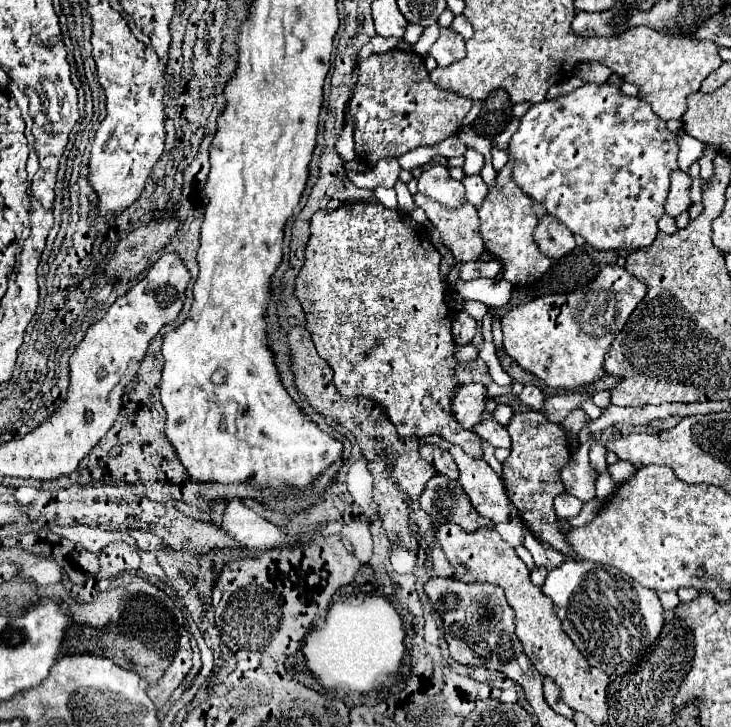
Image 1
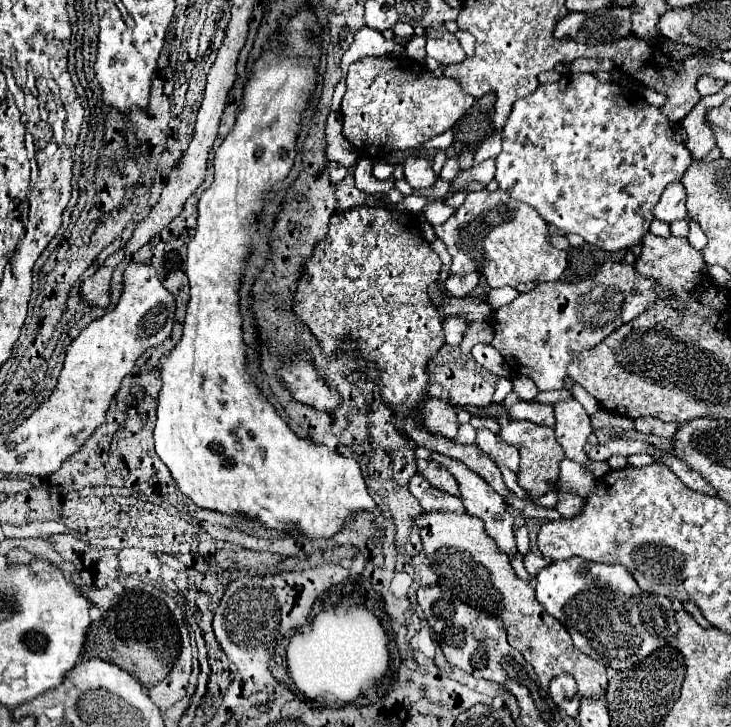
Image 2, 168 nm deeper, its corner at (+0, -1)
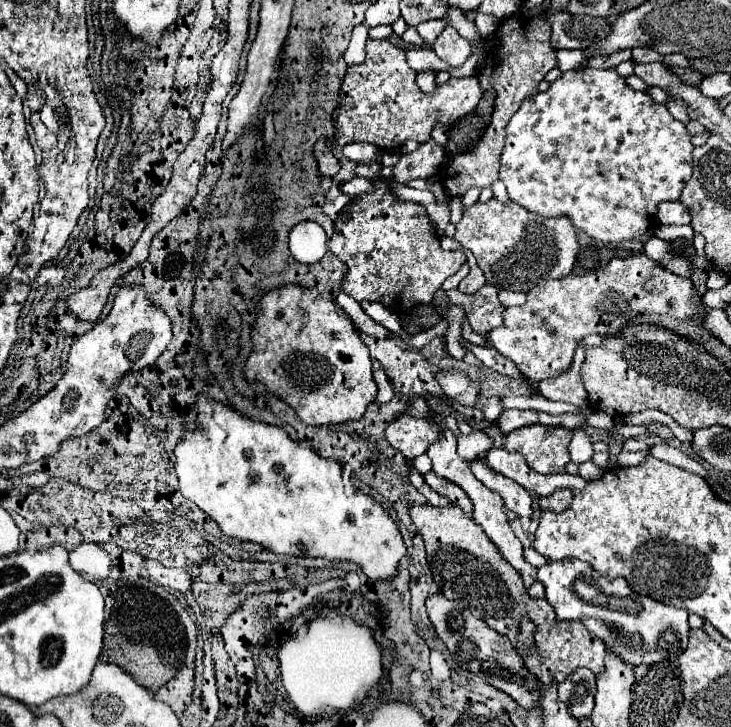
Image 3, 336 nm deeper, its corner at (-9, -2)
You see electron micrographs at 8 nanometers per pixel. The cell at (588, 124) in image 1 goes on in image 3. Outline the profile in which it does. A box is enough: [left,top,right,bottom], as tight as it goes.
[499,68,693,242]

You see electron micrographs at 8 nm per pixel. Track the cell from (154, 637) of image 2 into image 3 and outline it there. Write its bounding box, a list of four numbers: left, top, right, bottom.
[99,584,187,692]

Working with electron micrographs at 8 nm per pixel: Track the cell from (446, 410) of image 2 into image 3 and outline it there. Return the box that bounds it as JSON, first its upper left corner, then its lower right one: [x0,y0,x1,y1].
[385,414,439,462]

